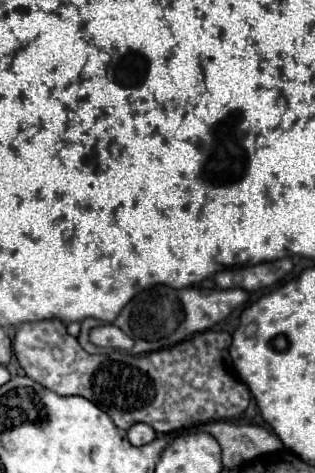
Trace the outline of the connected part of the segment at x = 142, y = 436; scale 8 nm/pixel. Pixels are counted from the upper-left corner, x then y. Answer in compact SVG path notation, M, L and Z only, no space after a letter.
M143 422L133 424L133 426L129 428L127 436L129 436L129 442L131 442L133 446L143 446L143 444L149 444L149 442L153 442L153 440L157 438L155 430L153 430L149 424L143 424Z

